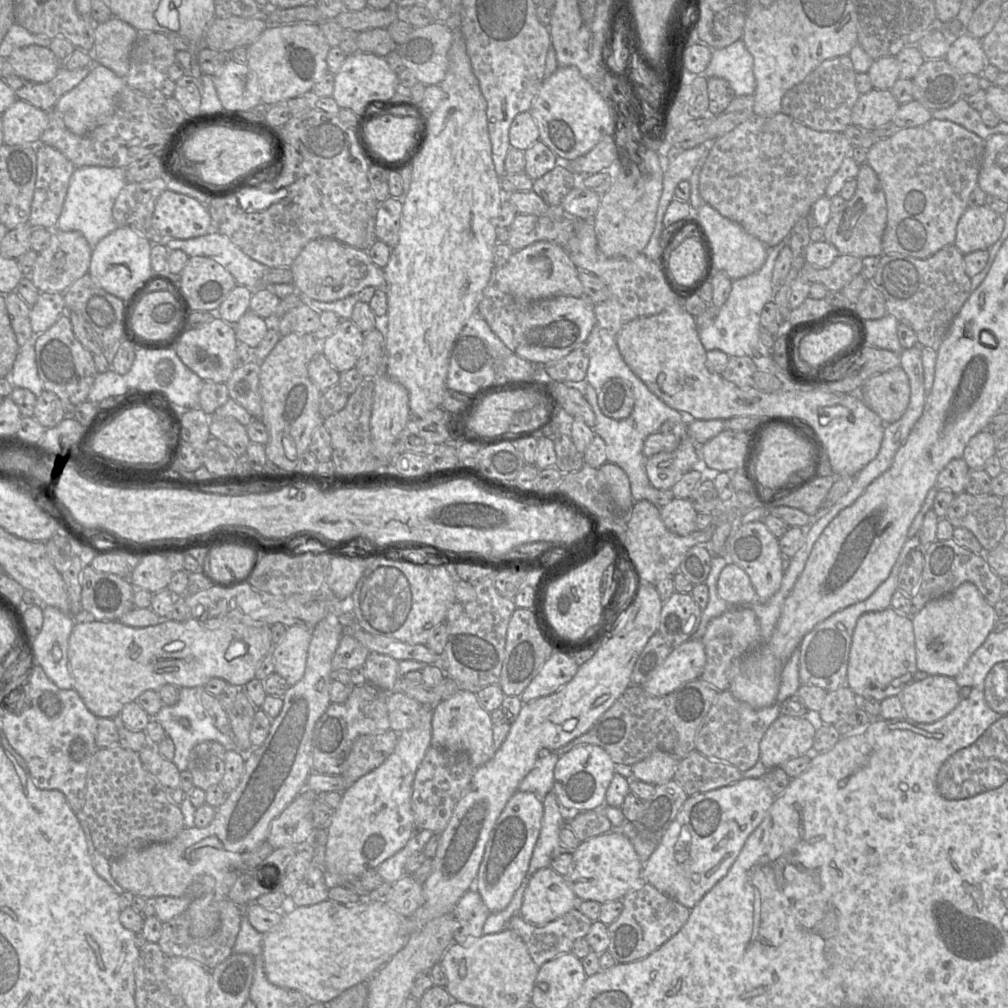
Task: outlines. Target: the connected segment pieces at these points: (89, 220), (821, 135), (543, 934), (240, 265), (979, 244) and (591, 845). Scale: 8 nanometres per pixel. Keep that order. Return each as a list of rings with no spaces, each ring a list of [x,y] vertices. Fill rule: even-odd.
[[[100,166],[76,168],[70,178],[63,209],[55,228],[61,231],[81,232],[93,249],[102,238],[120,227],[113,219],[112,208],[126,184],[126,168]]]
[[[781,112],[773,116],[754,114],[732,131],[709,143],[708,155],[700,172],[699,193],[704,203],[711,205],[722,216],[738,223],[748,234],[759,239],[765,246],[774,247],[784,238],[788,238],[792,228],[801,217],[807,217],[810,214],[812,206],[820,197],[825,195],[826,188],[832,177],[840,168],[844,158],[850,155],[853,147],[842,132],[816,131]]]
[[[573,908],[543,926],[532,925],[515,915],[506,929],[522,938],[532,960],[541,967],[547,961],[570,952],[574,942],[587,935],[592,922],[579,909]]]
[[[216,230],[188,239],[163,240],[167,248],[182,250],[189,257],[207,256],[222,265],[235,279],[238,285],[257,289],[261,279],[269,269],[266,265],[252,259],[235,245],[227,236]]]
[[[986,205],[969,208],[956,227],[955,247],[963,254],[988,250],[1004,230],[1004,217]]]
[[[610,831],[581,842],[573,851],[572,869],[564,877],[579,901],[593,900],[604,904],[620,901],[629,893],[641,889],[647,883],[643,878],[643,867],[644,864],[640,861],[629,838],[620,832]]]

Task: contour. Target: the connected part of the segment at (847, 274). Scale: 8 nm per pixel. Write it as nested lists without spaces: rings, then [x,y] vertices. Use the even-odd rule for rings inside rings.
[[[841,255],[825,268],[815,268],[805,263],[799,276],[810,283],[821,283],[829,292],[840,292],[854,277],[860,274],[862,259],[852,255]]]

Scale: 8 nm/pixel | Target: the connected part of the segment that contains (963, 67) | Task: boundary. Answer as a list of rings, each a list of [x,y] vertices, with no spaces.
[[[970,33],[958,37],[950,45],[945,59],[962,75],[981,75],[987,65],[981,40]]]

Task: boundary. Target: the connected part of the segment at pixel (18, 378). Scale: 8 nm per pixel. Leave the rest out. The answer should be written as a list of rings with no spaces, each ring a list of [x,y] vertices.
[[[33,341],[19,348],[19,353],[11,371],[11,382],[14,387],[30,390],[39,396],[43,383],[38,375]]]

